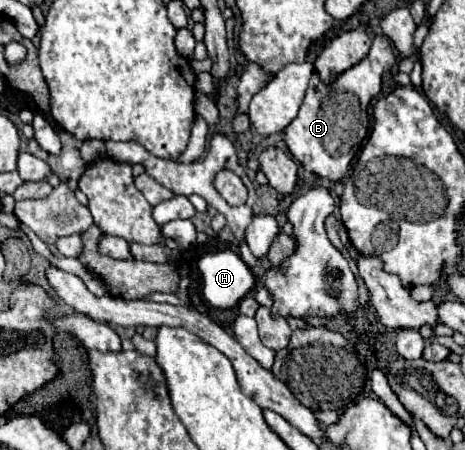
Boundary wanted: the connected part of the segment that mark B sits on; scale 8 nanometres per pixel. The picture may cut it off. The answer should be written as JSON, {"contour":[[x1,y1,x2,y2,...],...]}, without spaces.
{"contour":[[379,35,373,39,373,47,365,59,361,59,351,69,339,73,333,81,323,83,313,71,305,99,301,103,299,115,283,129,283,141,289,147,293,159,297,159,309,173,315,173,333,183,347,175,347,169,357,155,361,141,367,137,369,113,365,109,373,97,383,89,383,75,397,63,395,49,389,37]]}

